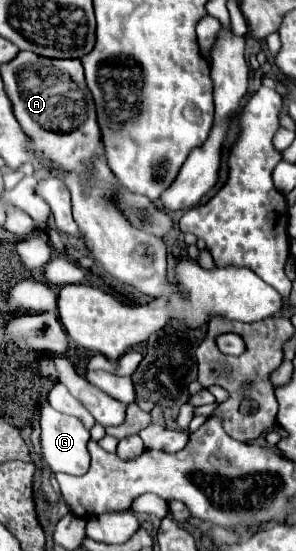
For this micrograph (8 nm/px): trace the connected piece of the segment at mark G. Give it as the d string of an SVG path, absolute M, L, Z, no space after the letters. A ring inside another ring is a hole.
M48 401L42 404L40 411L40 440L42 440L44 460L50 464L52 472L66 472L66 474L72 474L72 476L86 474L88 468L90 468L90 454L86 450L86 442L90 440L90 432L74 416L56 412Z

